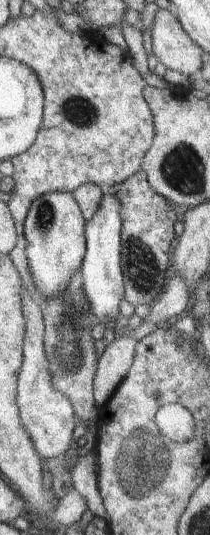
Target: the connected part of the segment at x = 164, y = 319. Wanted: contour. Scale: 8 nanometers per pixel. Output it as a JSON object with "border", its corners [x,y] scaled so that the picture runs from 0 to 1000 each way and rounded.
{"border":[[[833,510],[762,557],[719,568],[719,581],[686,600],[743,604],[752,613],[848,594],[848,587],[895,572],[905,561],[895,536],[886,521],[857,510]]]}

